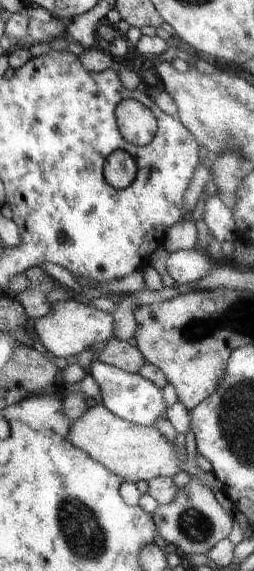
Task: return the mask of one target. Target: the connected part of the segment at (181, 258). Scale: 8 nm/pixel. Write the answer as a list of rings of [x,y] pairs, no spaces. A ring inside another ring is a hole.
[[[176,250],[168,252],[165,260],[167,274],[176,284],[188,284],[205,276],[213,266],[213,260],[206,254],[193,250]]]

